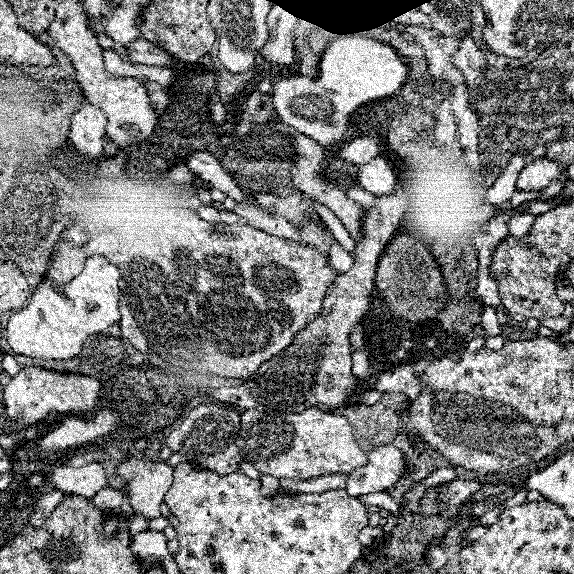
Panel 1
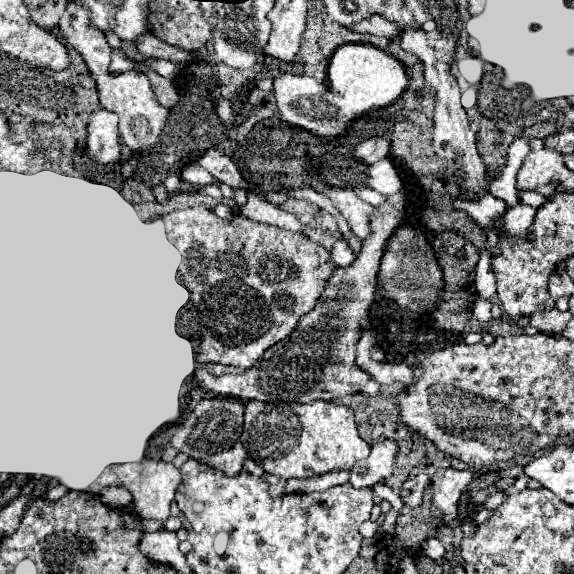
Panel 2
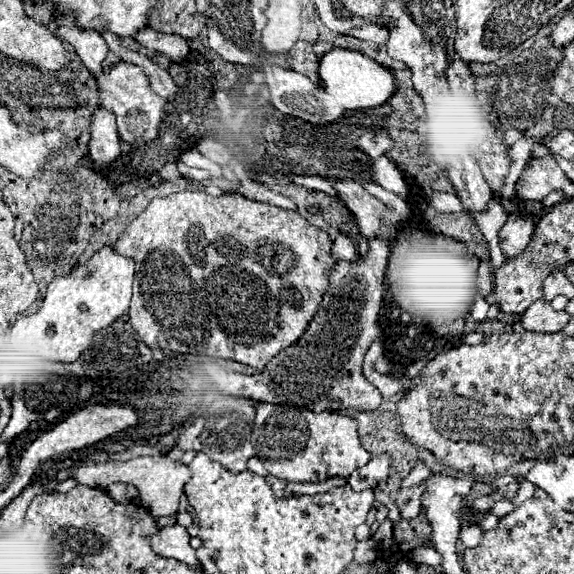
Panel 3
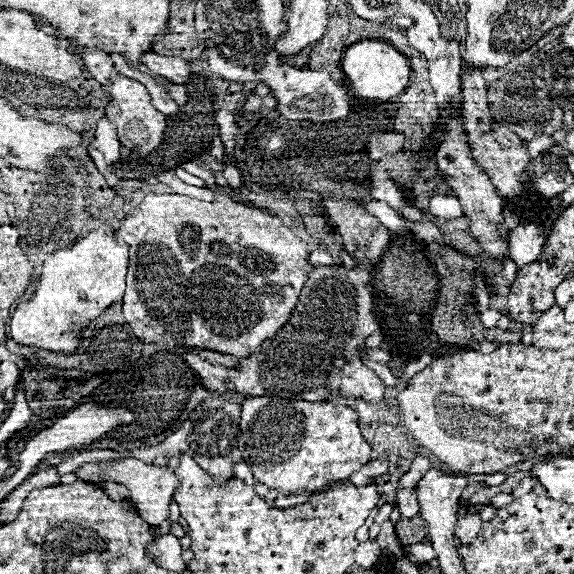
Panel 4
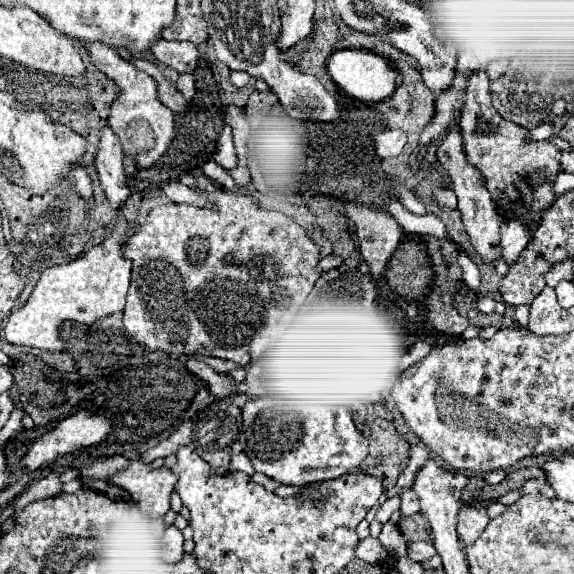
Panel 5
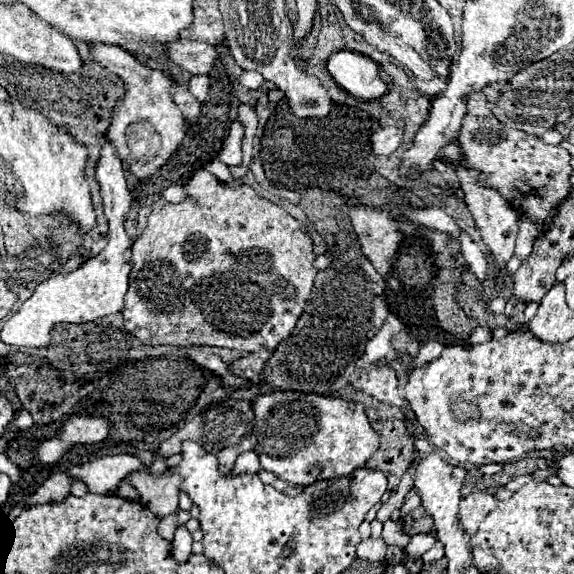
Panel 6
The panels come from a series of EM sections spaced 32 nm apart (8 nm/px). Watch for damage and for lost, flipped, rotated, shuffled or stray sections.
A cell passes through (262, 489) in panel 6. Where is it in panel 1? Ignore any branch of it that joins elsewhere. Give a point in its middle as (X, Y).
(236, 546)

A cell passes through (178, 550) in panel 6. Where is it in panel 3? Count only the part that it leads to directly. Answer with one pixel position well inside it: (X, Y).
(173, 541)

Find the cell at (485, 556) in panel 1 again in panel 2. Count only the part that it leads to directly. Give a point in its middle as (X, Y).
(561, 567)

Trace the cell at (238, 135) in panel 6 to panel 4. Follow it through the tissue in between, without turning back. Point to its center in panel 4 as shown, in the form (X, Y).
(218, 152)

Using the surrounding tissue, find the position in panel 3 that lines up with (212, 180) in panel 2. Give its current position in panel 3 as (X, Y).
(206, 164)

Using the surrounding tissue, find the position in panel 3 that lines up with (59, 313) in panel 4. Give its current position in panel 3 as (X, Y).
(59, 323)

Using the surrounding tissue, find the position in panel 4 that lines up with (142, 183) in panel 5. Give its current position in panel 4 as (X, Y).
(138, 173)

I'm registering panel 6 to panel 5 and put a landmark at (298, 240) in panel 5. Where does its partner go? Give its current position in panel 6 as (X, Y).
(293, 234)

